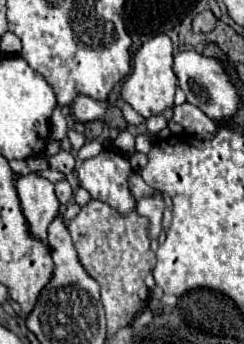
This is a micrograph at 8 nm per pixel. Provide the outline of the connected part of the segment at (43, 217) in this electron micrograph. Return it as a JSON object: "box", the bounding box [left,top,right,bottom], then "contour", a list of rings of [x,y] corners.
{"box":[17,172,59,240],"contour":[[[29,172],[27,176],[17,178],[17,194],[31,232],[41,240],[47,240],[47,226],[59,210],[53,182],[35,172]]]}

